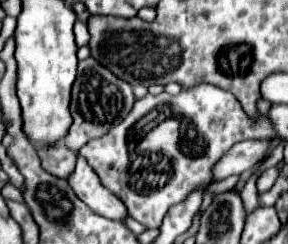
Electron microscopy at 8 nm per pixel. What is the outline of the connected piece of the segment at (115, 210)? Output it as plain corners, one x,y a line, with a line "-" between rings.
80,154
76,160
76,168
68,176
68,184
74,194
82,198
82,202
96,214
110,220
122,220
124,216
128,216
122,200
100,184
98,174
88,166
88,162

